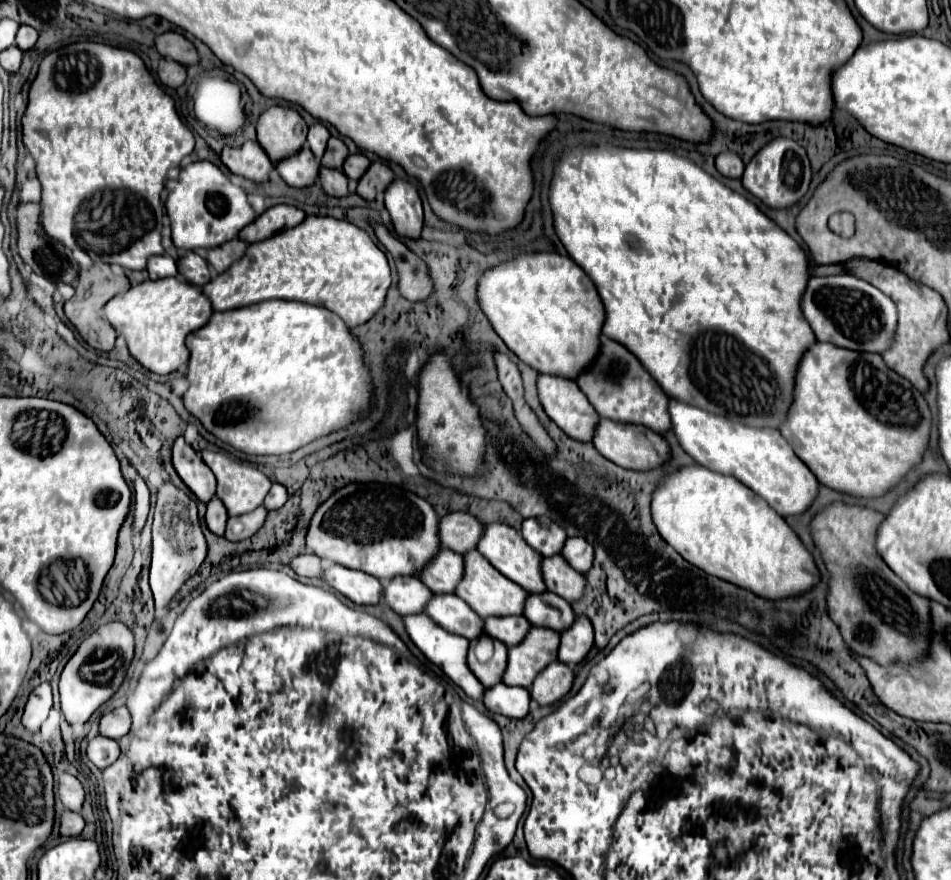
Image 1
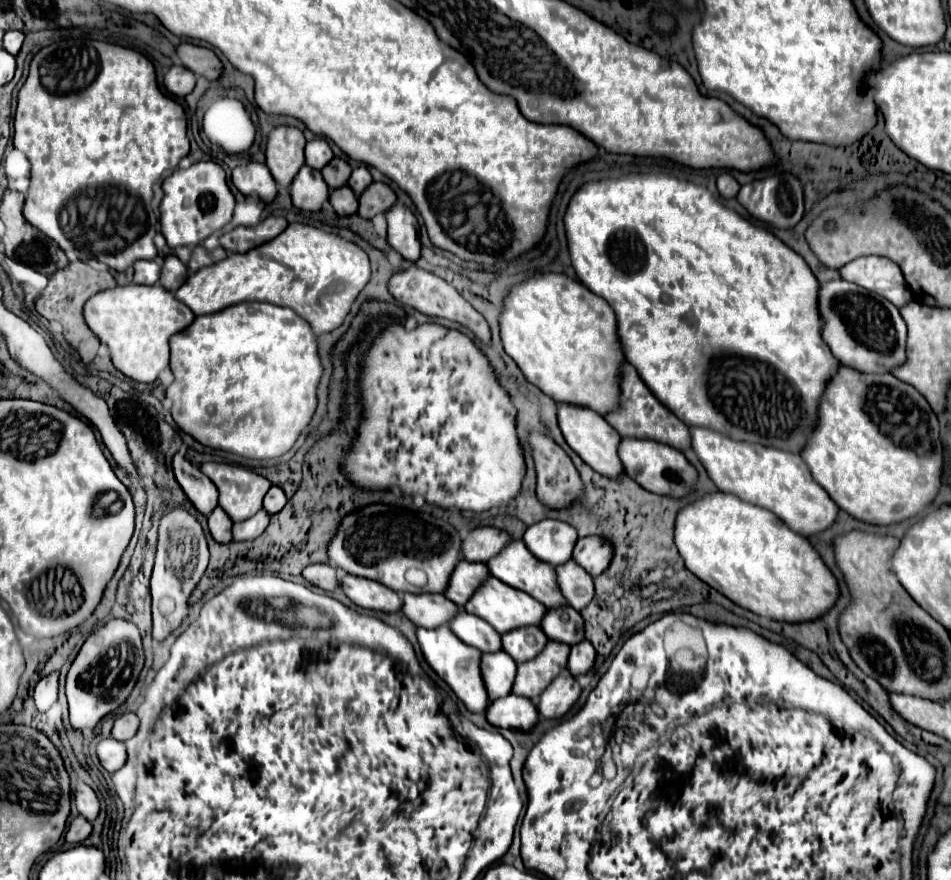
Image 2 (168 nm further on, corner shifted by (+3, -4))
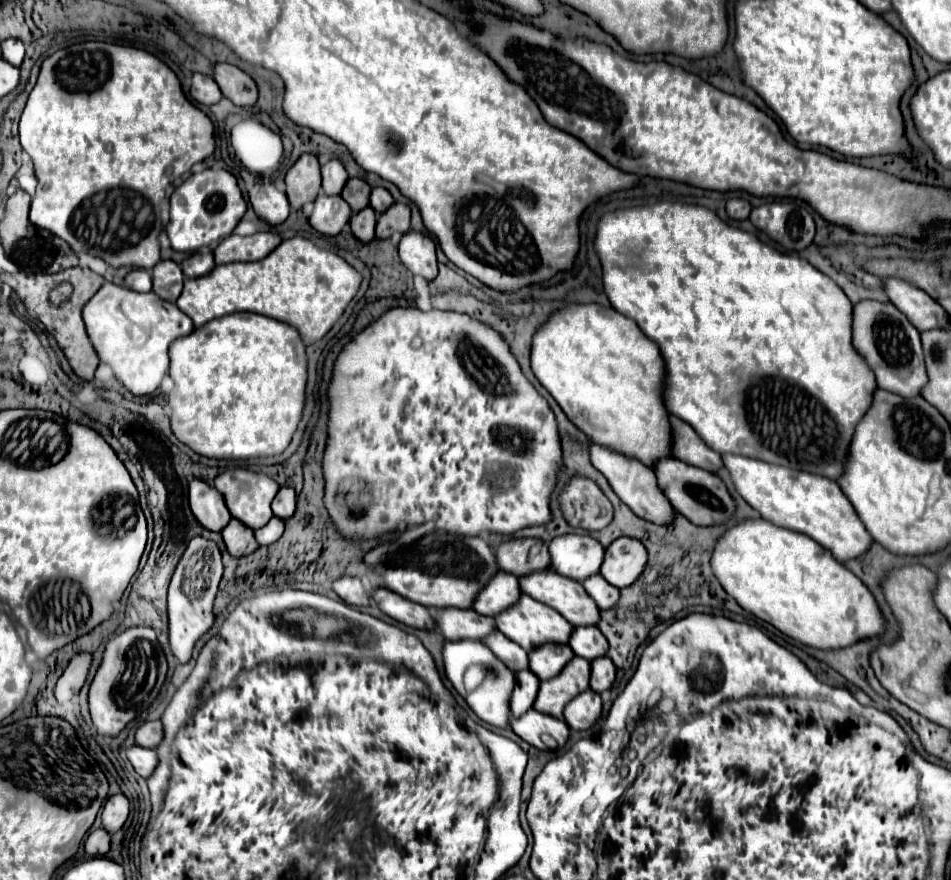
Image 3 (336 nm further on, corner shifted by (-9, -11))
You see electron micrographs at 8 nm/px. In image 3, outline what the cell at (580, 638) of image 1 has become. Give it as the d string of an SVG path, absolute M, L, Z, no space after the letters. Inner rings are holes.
M600 658L592 662L592 676L590 676L590 688L594 692L604 692L614 684L616 678L616 666L612 664L610 658Z

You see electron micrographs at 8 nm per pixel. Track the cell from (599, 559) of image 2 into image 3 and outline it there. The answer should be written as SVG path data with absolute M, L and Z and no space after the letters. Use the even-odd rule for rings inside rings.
M618 538L606 548L600 574L616 588L628 588L644 572L648 552L640 540Z

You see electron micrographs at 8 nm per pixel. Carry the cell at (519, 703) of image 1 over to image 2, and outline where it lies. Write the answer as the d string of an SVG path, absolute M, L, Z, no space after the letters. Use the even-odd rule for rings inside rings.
M514 693L496 699L486 709L486 719L494 727L504 729L516 729L516 731L528 731L534 727L538 717L536 705L526 697L516 697Z

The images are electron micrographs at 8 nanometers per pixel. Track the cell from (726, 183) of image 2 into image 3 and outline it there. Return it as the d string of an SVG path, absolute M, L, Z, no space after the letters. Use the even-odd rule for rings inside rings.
M732 198L726 204L726 212L732 220L746 220L750 216L750 210L752 210L752 206L742 198Z

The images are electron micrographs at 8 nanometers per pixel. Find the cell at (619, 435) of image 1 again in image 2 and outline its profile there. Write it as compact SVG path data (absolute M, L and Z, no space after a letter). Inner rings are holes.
M622 437L618 445L618 457L624 465L624 471L630 479L652 493L672 493L672 497L682 497L692 491L696 483L696 469L686 461L686 457L664 443L652 439L636 439L636 437Z

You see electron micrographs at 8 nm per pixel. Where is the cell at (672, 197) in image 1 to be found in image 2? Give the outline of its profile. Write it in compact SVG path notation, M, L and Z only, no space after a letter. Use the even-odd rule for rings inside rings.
M626 173L618 179L584 183L572 195L572 199L568 203L568 209L564 215L564 227L566 227L572 267L578 275L578 279L592 293L606 299L608 305L616 313L618 341L622 345L622 353L624 353L626 361L622 363L622 371L620 371L618 407L612 413L606 413L604 419L622 437L652 439L652 441L676 447L678 451L684 451L686 447L690 447L688 425L704 425L704 427L716 429L718 433L724 433L732 439L752 441L752 443L760 443L760 445L772 445L772 447L778 447L784 451L800 453L808 435L816 427L816 397L820 397L820 389L824 389L824 381L828 381L828 373L832 373L832 369L836 369L838 361L832 357L828 345L824 345L824 341L820 337L820 317L816 313L816 289L820 287L820 283L812 275L806 261L794 249L790 249L784 241L780 241L768 229L746 221L734 209L722 205L706 187L696 185L692 181L676 179L666 173ZM662 295L670 295L672 301L664 303ZM630 363L636 365L636 369Z

